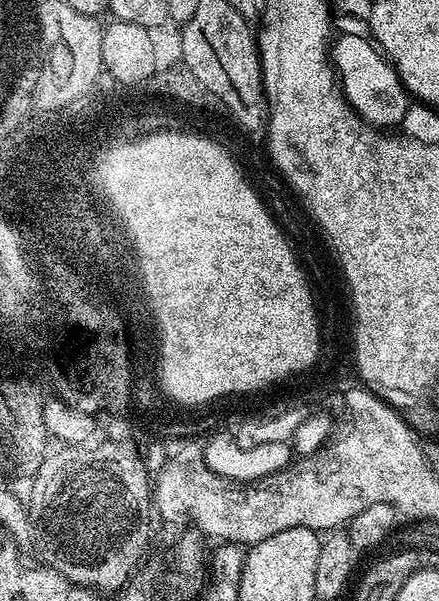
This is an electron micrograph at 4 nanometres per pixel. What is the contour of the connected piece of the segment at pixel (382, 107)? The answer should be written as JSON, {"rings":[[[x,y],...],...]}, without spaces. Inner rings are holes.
{"rings":[[[345,34],[332,43],[332,63],[343,87],[343,95],[351,108],[372,127],[389,130],[391,126],[402,125],[411,105],[409,93],[404,88],[395,67],[382,51],[366,36]]]}

